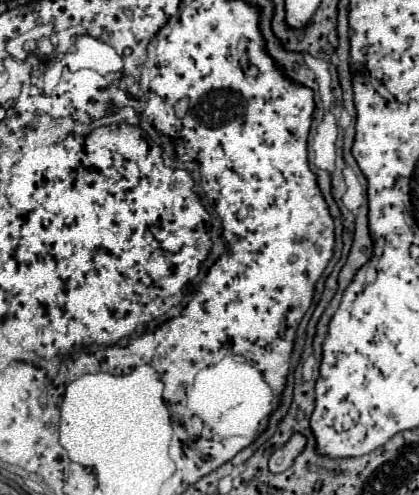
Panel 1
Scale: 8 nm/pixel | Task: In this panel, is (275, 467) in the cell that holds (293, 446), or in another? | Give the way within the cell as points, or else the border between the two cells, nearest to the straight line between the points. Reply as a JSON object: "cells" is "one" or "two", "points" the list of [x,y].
{"cells":"one","points":[[287,460]]}

